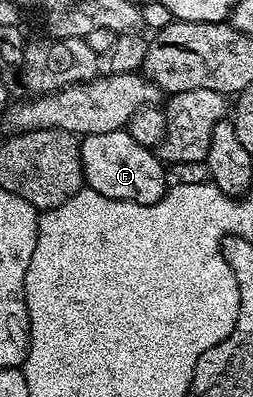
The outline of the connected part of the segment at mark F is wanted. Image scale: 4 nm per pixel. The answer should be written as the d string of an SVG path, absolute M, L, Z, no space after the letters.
M127 128L90 133L80 141L80 158L84 168L84 184L106 199L133 201L139 205L158 203L170 188L165 162L149 146L138 143Z

